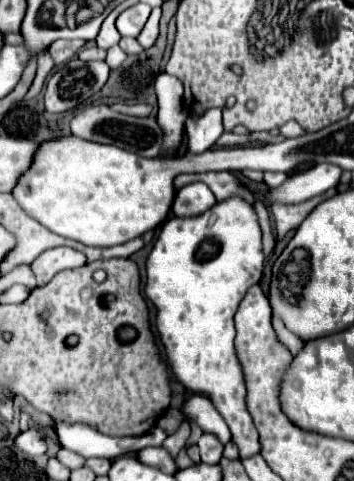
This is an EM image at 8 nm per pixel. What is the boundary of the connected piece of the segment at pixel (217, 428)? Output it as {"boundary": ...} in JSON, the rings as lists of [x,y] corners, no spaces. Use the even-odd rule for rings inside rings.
{"boundary":[[[195,394],[189,400],[185,400],[185,404],[183,404],[183,408],[179,412],[181,412],[181,416],[183,416],[185,422],[199,424],[199,428],[203,432],[215,434],[221,444],[227,444],[231,440],[231,432],[229,432],[225,420],[213,408],[213,404],[209,402],[209,398]]]}

